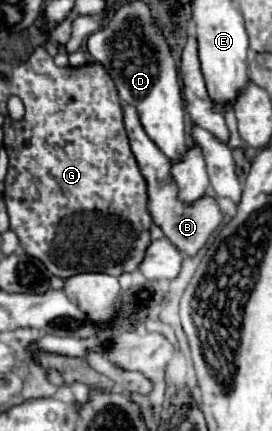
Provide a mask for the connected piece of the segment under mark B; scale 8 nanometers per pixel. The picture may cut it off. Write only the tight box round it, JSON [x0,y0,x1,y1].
[123,106,223,258]

